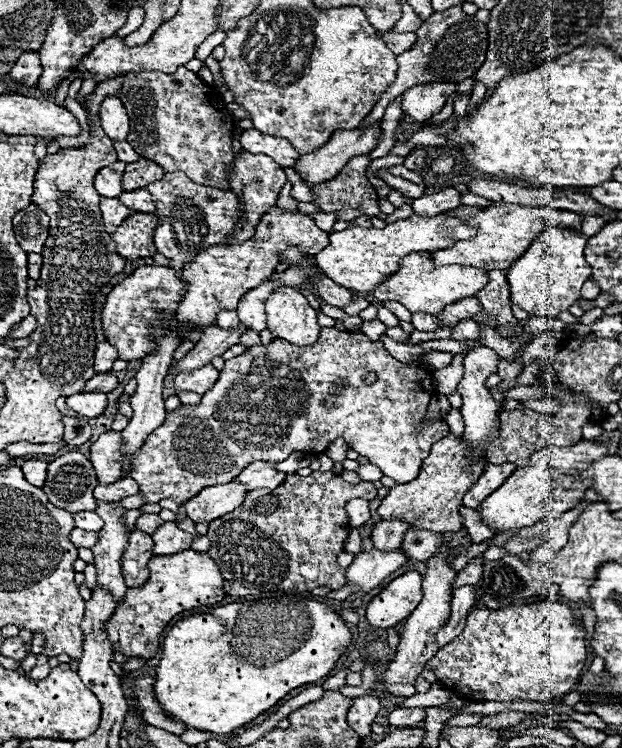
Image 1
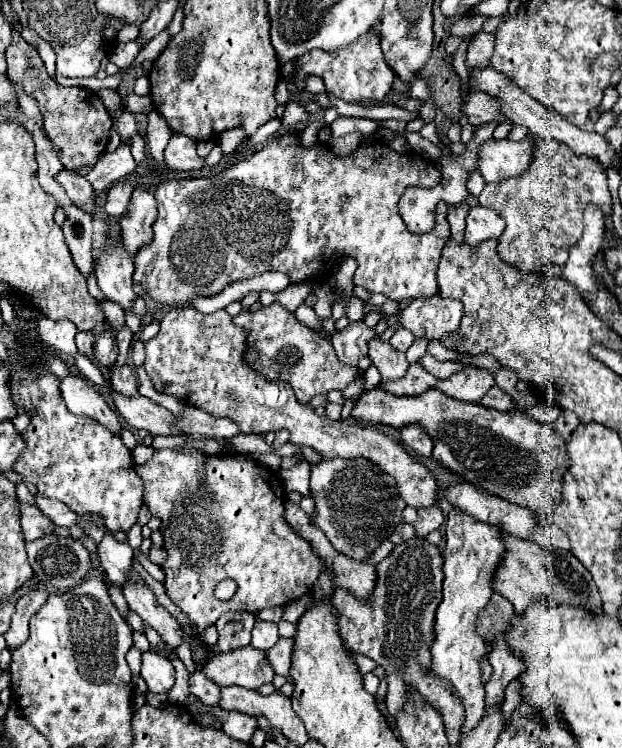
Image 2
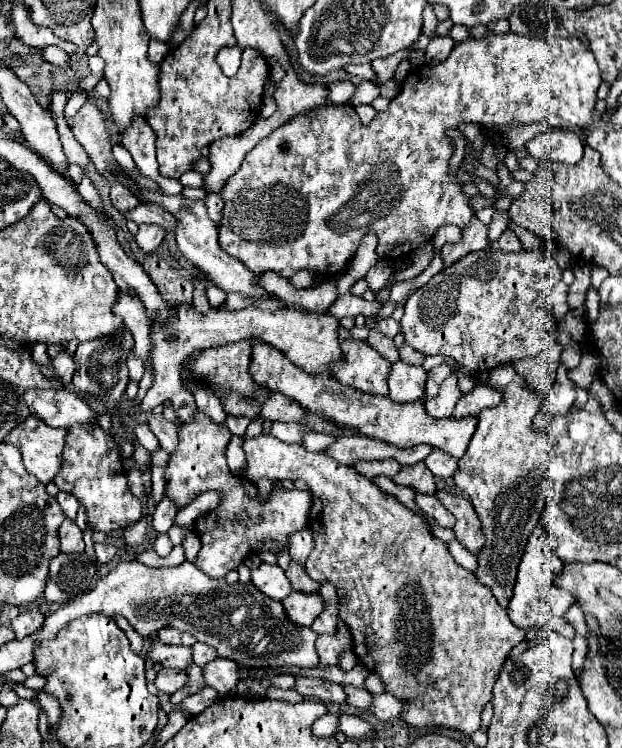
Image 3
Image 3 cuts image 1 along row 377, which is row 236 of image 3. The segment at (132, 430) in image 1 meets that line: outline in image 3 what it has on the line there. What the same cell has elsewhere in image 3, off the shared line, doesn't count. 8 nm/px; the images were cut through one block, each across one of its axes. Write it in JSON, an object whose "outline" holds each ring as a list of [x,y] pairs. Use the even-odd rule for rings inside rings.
{"outline":[[[140,224],[138,234],[136,234],[136,244],[144,250],[144,252],[154,252],[162,240],[164,240],[166,232],[160,226],[154,224]]]}

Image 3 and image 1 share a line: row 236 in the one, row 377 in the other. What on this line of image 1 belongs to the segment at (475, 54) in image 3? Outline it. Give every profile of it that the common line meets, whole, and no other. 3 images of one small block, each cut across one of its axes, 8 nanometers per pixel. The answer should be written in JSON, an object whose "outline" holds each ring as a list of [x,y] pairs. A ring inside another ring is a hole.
{"outline":[[[322,328],[318,342],[310,348],[276,338],[268,346],[250,346],[246,354],[228,360],[220,370],[218,382],[202,394],[200,404],[182,404],[178,410],[166,412],[166,420],[134,452],[128,476],[138,482],[146,504],[156,504],[164,498],[186,504],[198,490],[214,486],[214,482],[234,480],[250,462],[282,462],[292,452],[322,454],[330,442],[344,438],[352,450],[366,456],[370,464],[378,466],[396,484],[412,482],[432,444],[438,442],[432,440],[432,426],[424,422],[432,396],[434,380],[430,372],[398,362],[384,350],[382,342],[370,342],[362,332]],[[368,372],[378,376],[372,386],[364,384],[364,374]]]}

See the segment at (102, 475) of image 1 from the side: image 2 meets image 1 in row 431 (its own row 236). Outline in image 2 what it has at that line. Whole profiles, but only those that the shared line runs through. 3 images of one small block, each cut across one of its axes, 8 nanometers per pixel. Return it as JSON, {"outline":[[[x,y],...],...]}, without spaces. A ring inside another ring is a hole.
{"outline":[[[114,224],[110,232],[110,242],[98,256],[98,266],[96,266],[98,286],[102,294],[108,300],[120,304],[124,312],[142,318],[146,314],[146,302],[144,298],[136,296],[136,292],[132,290],[134,262],[122,244],[112,242],[116,234],[118,234],[118,228]]]}

